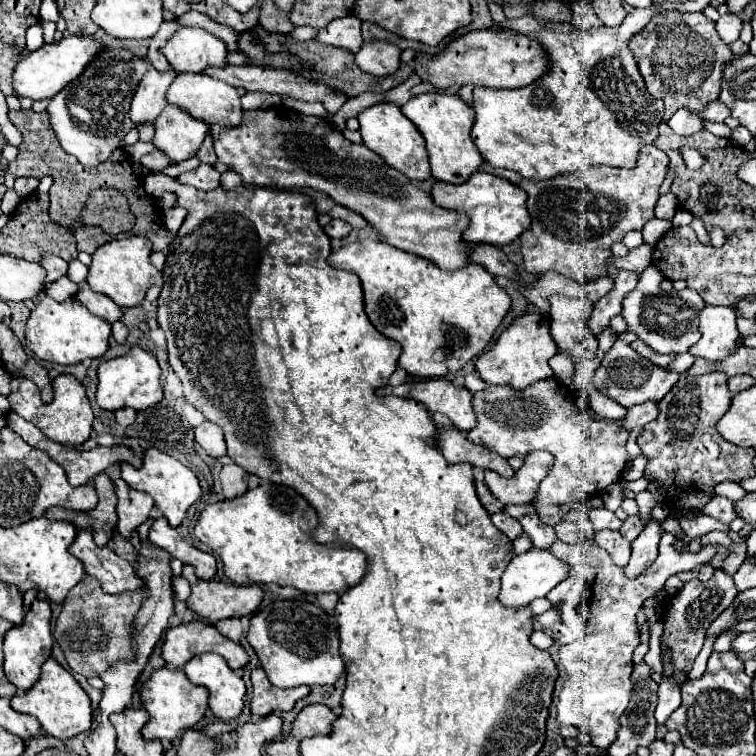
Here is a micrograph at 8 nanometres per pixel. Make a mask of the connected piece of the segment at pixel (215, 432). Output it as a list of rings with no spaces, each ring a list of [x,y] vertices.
[[[204,421],[202,425],[198,425],[194,429],[194,439],[202,445],[202,449],[210,455],[210,457],[222,457],[226,455],[226,443],[224,443],[224,435],[222,429],[210,421]]]

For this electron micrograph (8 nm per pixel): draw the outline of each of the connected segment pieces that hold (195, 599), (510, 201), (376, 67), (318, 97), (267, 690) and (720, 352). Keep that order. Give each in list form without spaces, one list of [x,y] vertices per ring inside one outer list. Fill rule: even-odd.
[[[184,565],[182,577],[188,579],[192,587],[192,595],[186,605],[208,619],[210,623],[218,623],[228,617],[244,617],[258,611],[264,591],[258,585],[232,585],[222,581],[202,581],[196,577],[192,565]]]
[[[476,171],[466,183],[452,185],[438,181],[432,189],[432,199],[440,207],[460,209],[470,217],[466,231],[462,233],[468,243],[488,243],[488,245],[508,245],[524,231],[530,229],[530,215],[526,209],[526,191],[490,173]]]
[[[364,41],[354,53],[354,61],[366,73],[390,75],[400,67],[400,49],[384,41]]]
[[[226,65],[226,67],[208,67],[204,69],[206,75],[212,75],[216,79],[222,79],[222,81],[228,81],[230,85],[234,87],[244,87],[246,91],[262,91],[262,93],[276,93],[276,95],[290,95],[294,99],[300,99],[300,101],[320,101],[324,103],[324,107],[328,109],[330,115],[334,115],[342,105],[344,101],[348,99],[344,93],[338,93],[338,91],[332,91],[320,83],[314,85],[314,81],[306,81],[290,71],[284,71],[284,69],[266,69],[266,67],[252,67],[252,65],[244,65],[244,67],[236,67],[236,65]]]
[[[256,667],[252,671],[252,703],[250,709],[254,715],[270,715],[270,713],[284,713],[292,711],[296,701],[306,697],[310,687],[294,687],[294,689],[278,689],[274,687],[264,669]]]
[[[706,305],[700,311],[700,333],[702,339],[690,349],[694,357],[708,361],[720,361],[736,349],[740,337],[736,327],[736,313],[732,307]]]

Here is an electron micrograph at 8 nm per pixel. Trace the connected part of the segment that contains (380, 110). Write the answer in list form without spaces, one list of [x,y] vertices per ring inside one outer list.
[[[394,103],[372,105],[358,115],[358,121],[360,121],[360,135],[364,145],[374,153],[378,153],[380,157],[384,157],[384,161],[390,167],[398,169],[408,179],[418,179],[418,181],[430,179],[430,165],[428,165],[428,153],[424,147],[424,137],[412,125],[412,121],[402,115],[398,105]]]

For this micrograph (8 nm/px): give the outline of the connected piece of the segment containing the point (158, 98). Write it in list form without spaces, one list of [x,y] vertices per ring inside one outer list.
[[[150,65],[148,73],[140,81],[140,85],[134,93],[132,105],[130,105],[130,119],[136,127],[156,121],[156,117],[166,107],[166,91],[174,77],[176,77],[174,71],[160,73]]]

